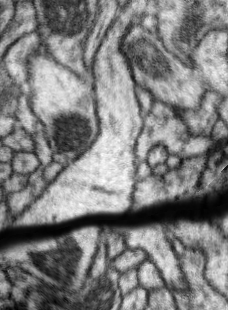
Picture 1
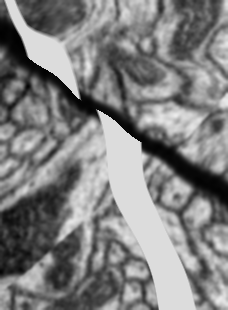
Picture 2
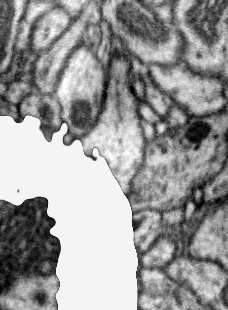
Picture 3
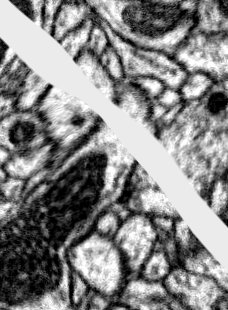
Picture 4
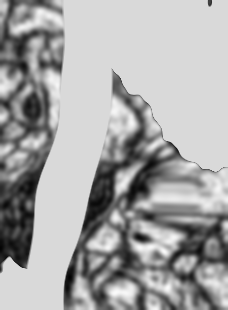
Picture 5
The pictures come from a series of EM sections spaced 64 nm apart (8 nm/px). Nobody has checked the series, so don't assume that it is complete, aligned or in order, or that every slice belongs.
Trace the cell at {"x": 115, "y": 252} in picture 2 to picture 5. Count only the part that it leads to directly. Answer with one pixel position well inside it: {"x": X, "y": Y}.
{"x": 123, "y": 292}

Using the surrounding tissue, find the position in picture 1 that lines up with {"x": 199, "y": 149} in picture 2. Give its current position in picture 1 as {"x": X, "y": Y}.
{"x": 181, "y": 188}

